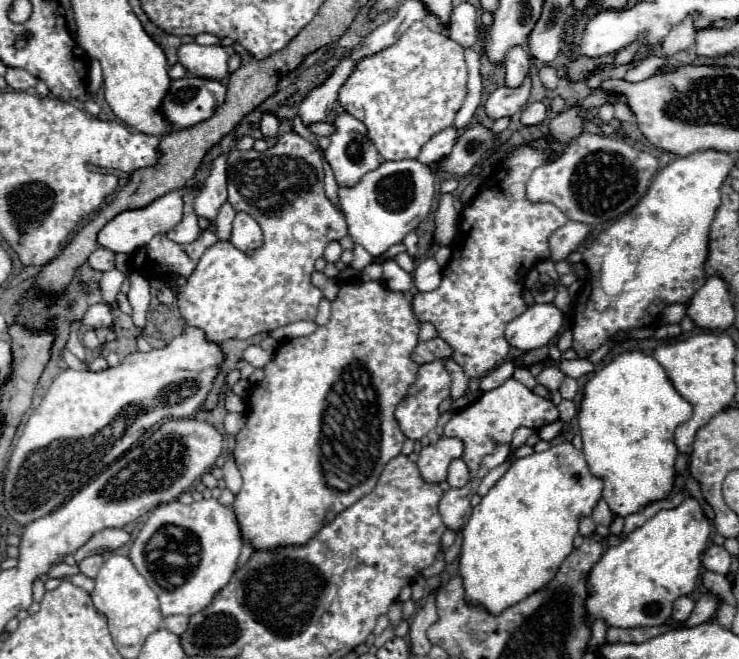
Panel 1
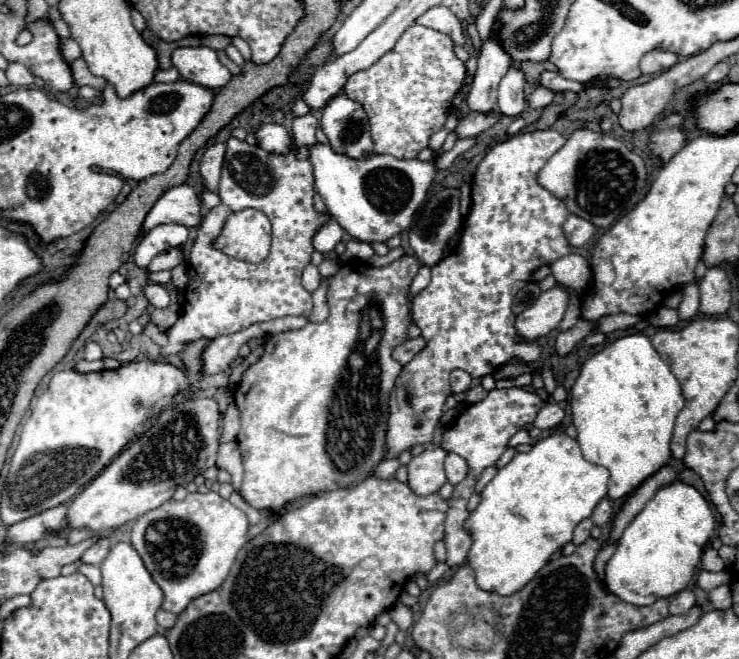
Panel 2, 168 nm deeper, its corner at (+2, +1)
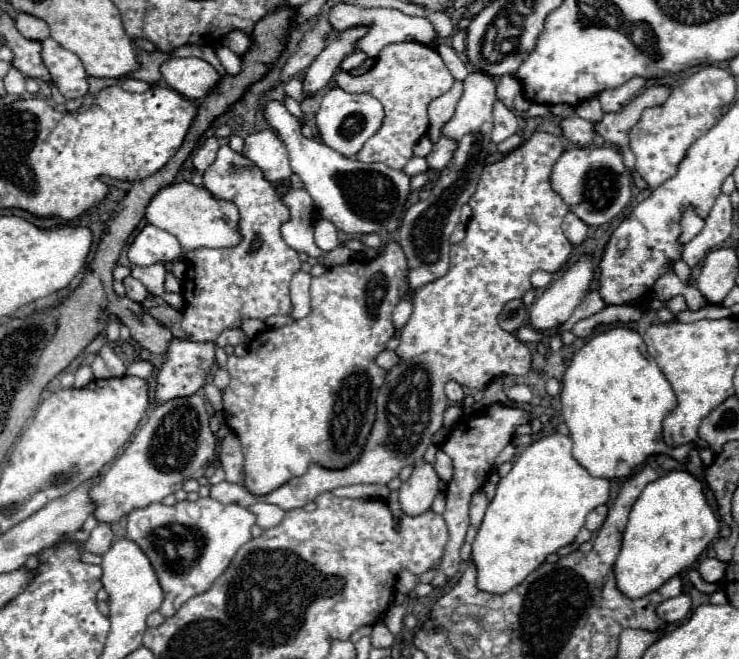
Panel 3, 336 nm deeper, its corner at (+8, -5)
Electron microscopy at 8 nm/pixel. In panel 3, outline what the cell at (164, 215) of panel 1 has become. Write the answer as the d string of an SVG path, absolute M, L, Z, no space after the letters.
M190 182L170 184L162 188L146 208L146 220L152 226L158 226L178 238L184 250L196 248L230 248L240 242L238 232L238 210L232 202L216 200L206 188L196 188Z

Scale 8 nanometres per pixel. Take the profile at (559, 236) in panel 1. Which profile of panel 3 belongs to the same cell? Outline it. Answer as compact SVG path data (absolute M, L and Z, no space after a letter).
M568 212L566 218L564 218L564 222L562 222L562 230L564 230L566 238L568 238L574 246L578 246L578 244L582 244L582 240L586 238L588 226L586 226L578 216L574 216L572 212Z

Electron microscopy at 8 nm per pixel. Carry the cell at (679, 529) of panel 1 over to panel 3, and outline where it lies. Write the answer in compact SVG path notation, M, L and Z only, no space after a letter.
M674 470L650 482L632 506L620 554L614 562L616 586L628 598L642 598L670 578L688 570L702 550L718 536L718 520L708 506L702 482L692 474Z

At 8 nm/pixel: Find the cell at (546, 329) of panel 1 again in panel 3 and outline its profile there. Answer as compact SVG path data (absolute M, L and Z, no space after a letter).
M582 256L562 278L552 282L532 304L530 326L550 330L564 324L574 308L582 302L594 276L590 256Z

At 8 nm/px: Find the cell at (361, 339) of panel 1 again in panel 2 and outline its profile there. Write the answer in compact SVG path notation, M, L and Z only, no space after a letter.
M404 254L400 260L396 260L388 266L382 266L382 268L370 266L366 262L344 264L330 278L326 298L328 298L328 306L332 306L332 308L330 308L330 314L324 322L318 322L318 324L308 322L300 330L288 330L288 332L280 332L280 334L266 338L264 352L262 352L260 360L244 370L242 380L234 392L234 402L240 410L240 432L238 432L236 442L238 442L238 448L242 454L242 462L244 462L244 480L242 480L240 494L250 506L254 506L258 510L268 508L268 510L282 514L282 512L286 512L284 510L286 504L296 500L296 498L304 498L304 496L310 496L310 494L316 494L322 490L352 488L352 486L360 484L382 462L382 458L384 458L384 432L386 432L386 422L388 422L388 396L390 396L390 390L394 388L394 380L402 368L400 362L392 360L392 350L408 338L406 330L410 326L410 300L406 294L408 294L412 278L418 274L418 268L420 268L420 262L408 254Z

